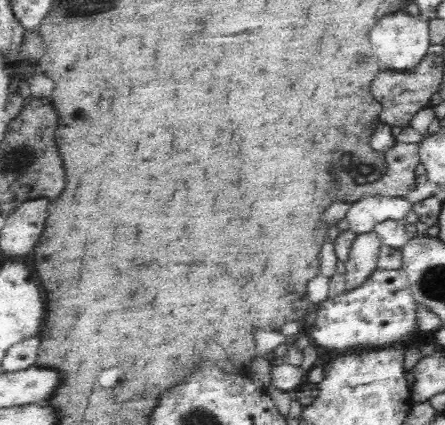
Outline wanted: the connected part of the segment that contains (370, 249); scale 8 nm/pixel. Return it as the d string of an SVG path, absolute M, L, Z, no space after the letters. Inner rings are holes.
M374 231L356 236L345 262L346 292L360 288L377 269L377 258L381 247L381 238Z

